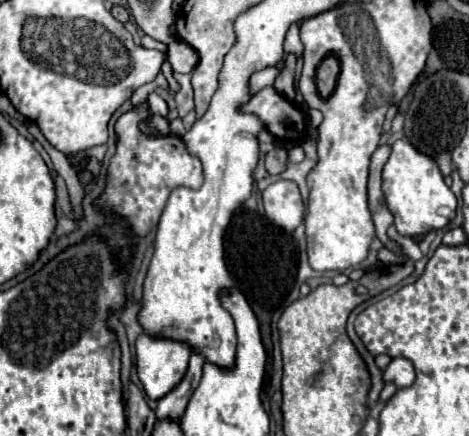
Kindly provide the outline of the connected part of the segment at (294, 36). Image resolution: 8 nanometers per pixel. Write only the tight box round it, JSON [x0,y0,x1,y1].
[286,23,304,57]

